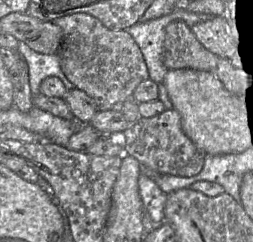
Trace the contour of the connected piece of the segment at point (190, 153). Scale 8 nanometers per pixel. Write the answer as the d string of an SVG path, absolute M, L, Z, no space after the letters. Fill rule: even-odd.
M173 108L151 118L141 118L123 132L118 142L122 144L124 154L134 157L141 165L161 175L192 177L203 169L206 154L184 133L181 117Z

